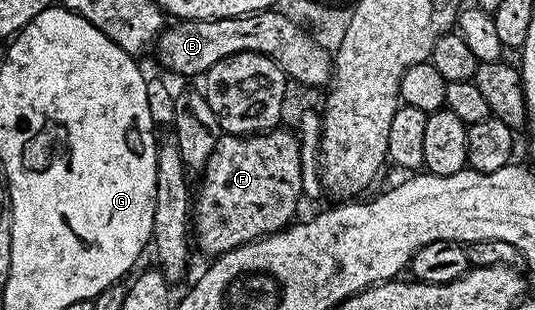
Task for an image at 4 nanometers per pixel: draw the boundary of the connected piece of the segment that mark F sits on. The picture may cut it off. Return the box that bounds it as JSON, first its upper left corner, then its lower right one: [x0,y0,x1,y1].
[193,129,304,256]

